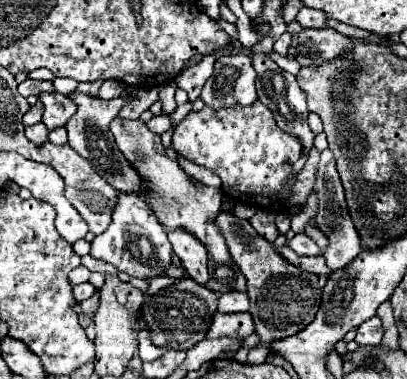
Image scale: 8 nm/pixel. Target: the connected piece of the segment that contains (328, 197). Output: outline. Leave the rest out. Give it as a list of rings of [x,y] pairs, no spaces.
[[[324,150],[324,152],[322,152],[320,164],[318,164],[318,172],[316,172],[314,190],[318,192],[318,202],[320,202],[320,204],[318,204],[316,222],[318,222],[318,226],[324,230],[324,234],[326,234],[328,240],[330,240],[330,246],[328,246],[328,250],[324,252],[326,264],[328,264],[332,270],[344,268],[346,264],[350,264],[350,262],[362,252],[362,246],[360,246],[358,232],[354,230],[352,218],[350,218],[350,214],[348,214],[348,206],[346,206],[346,200],[344,200],[344,188],[342,188],[342,184],[340,184],[340,176],[338,176],[338,172],[336,172],[336,162],[334,162],[334,156],[332,156],[330,150]]]

